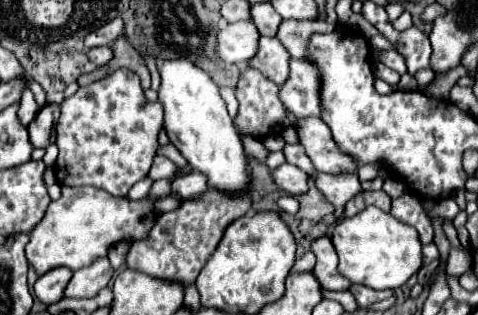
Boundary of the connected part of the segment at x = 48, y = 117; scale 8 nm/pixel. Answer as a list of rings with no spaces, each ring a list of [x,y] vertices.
[[[49,104],[39,110],[39,114],[33,118],[33,122],[27,126],[29,130],[29,142],[33,148],[47,148],[55,142],[55,120],[59,118],[59,106]]]

